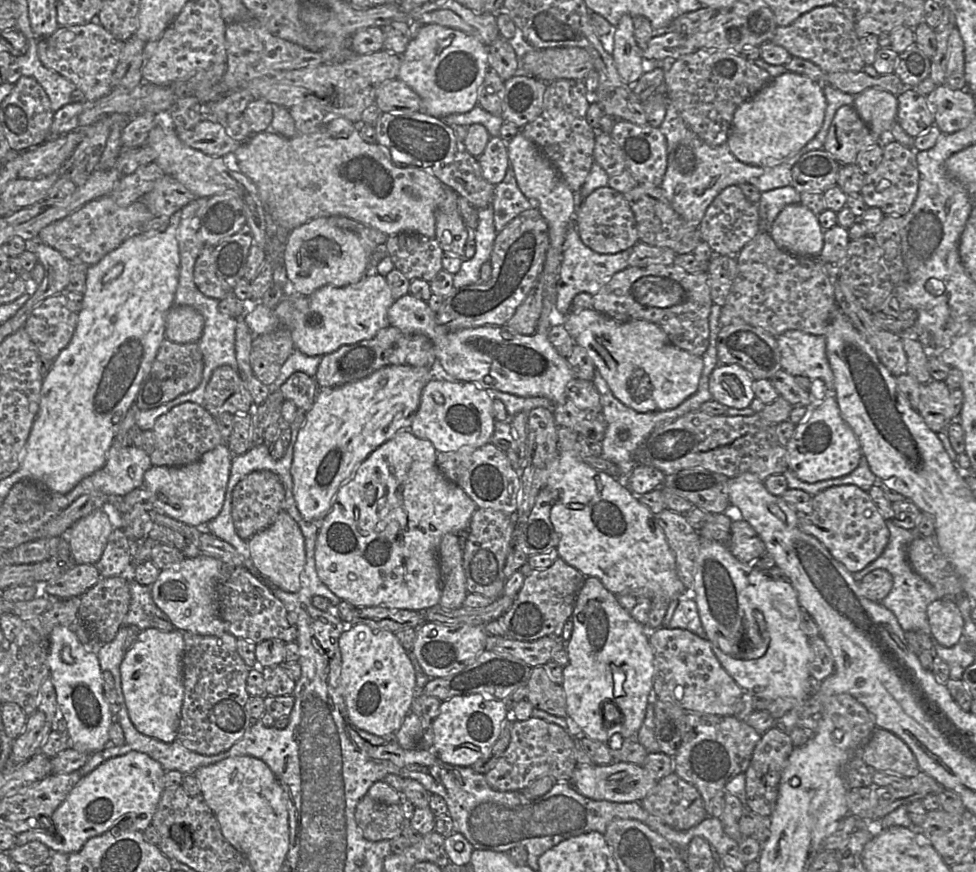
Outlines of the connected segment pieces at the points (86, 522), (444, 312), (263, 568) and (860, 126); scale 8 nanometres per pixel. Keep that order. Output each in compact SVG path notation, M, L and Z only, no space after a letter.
M103 508L77 520L66 535L76 565L96 564L114 529Z
M534 206L523 211L496 235L490 259L490 279L487 282L454 288L436 312L436 323L448 331L504 326L542 273L549 243L549 227L539 209Z
M285 511L267 528L248 539L250 556L259 573L270 586L296 593L301 588L300 575L306 562L305 540L298 523Z
M853 105L841 106L831 123L823 150L841 165L856 164L864 150L881 143Z

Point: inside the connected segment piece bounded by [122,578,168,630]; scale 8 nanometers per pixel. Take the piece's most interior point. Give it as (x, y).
(142, 609)

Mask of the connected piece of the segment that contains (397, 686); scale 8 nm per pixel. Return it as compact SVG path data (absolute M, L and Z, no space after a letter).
M366 624L348 626L340 635L338 644L341 653L341 692L350 720L356 727L377 736L396 734L411 711L411 704L417 693L415 671L407 651L395 633L373 629Z

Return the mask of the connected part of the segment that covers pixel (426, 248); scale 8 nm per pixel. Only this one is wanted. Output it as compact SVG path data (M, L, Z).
M398 233L388 236L384 247L394 267L411 280L431 282L443 269L444 251L437 239L419 233Z

